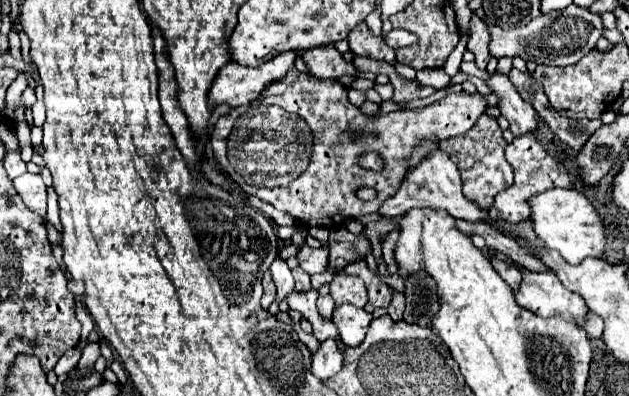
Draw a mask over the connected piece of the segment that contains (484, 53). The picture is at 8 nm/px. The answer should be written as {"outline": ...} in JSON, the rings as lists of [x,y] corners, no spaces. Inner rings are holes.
{"outline":[[[473,16],[473,18],[471,18],[471,38],[469,38],[469,42],[467,42],[467,50],[475,54],[475,66],[477,66],[479,70],[485,70],[487,62],[491,60],[487,46],[489,46],[487,24],[485,24],[481,18]]]}

